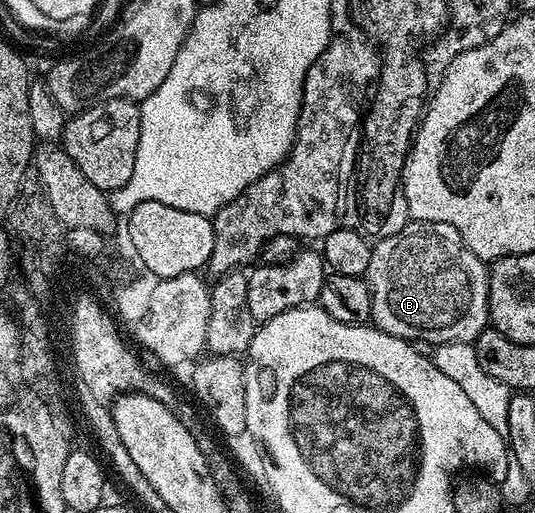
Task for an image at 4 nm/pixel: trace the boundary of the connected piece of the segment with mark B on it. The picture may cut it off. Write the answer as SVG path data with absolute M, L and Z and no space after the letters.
M410 220L406 222L406 225L399 232L394 232L391 236L384 237L379 244L375 243L372 247L372 262L368 262L368 270L364 279L370 286L370 297L372 298L370 320L372 321L373 327L379 328L380 331L387 332L393 336L399 336L401 340L409 340L411 342L423 340L424 343L430 344L429 346L447 344L448 342L473 344L479 334L490 324L490 311L488 310L488 282L490 281L490 273L488 271L487 261L481 260L476 254L472 254L472 250L468 250L466 243L460 238L456 226L452 226L448 222Z

